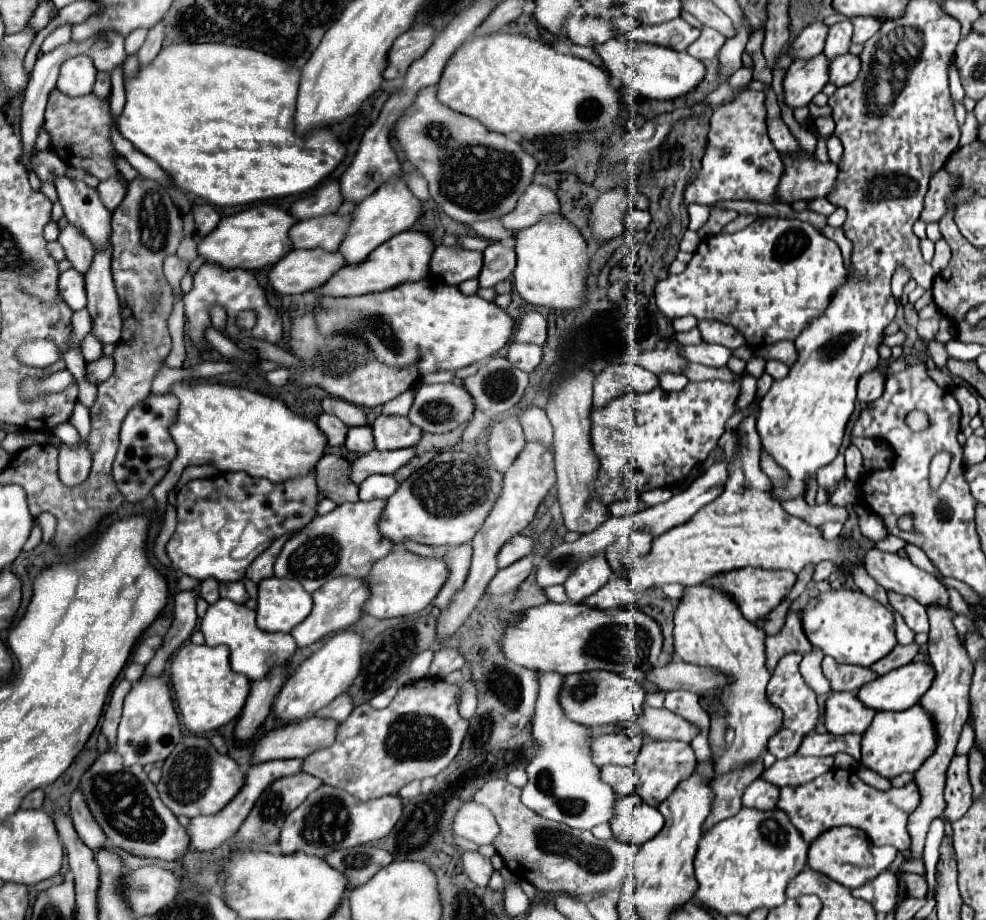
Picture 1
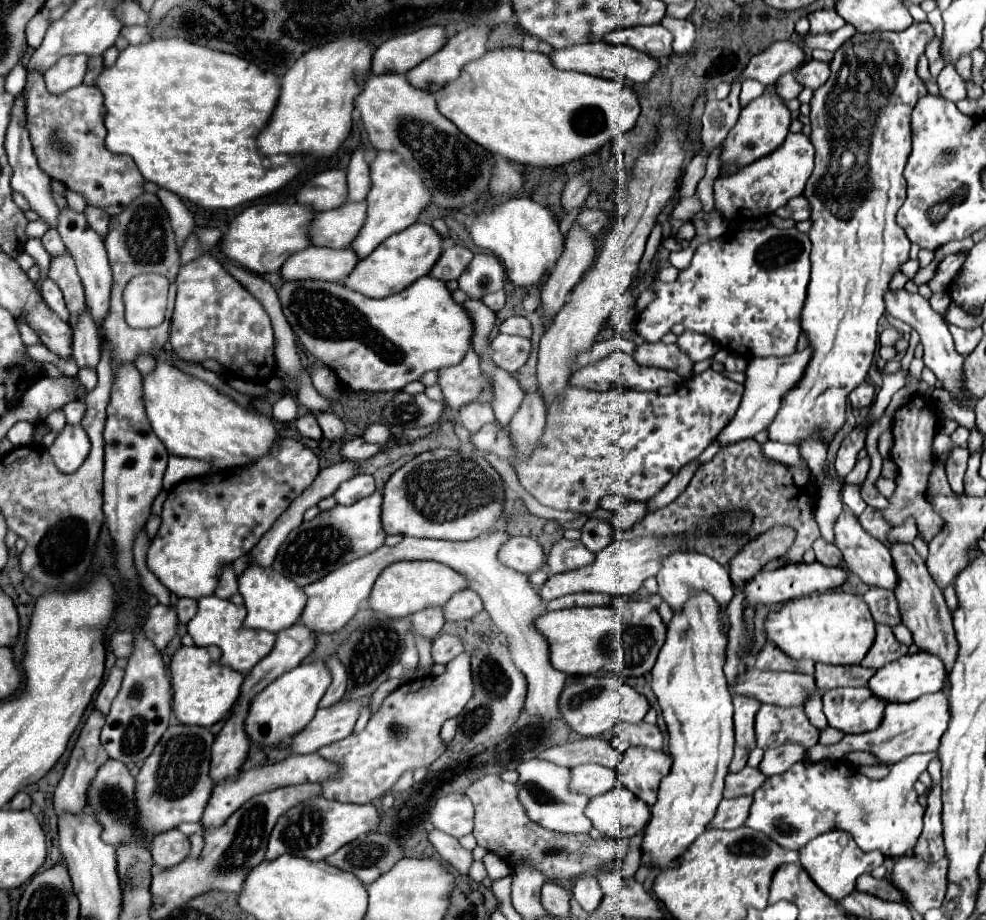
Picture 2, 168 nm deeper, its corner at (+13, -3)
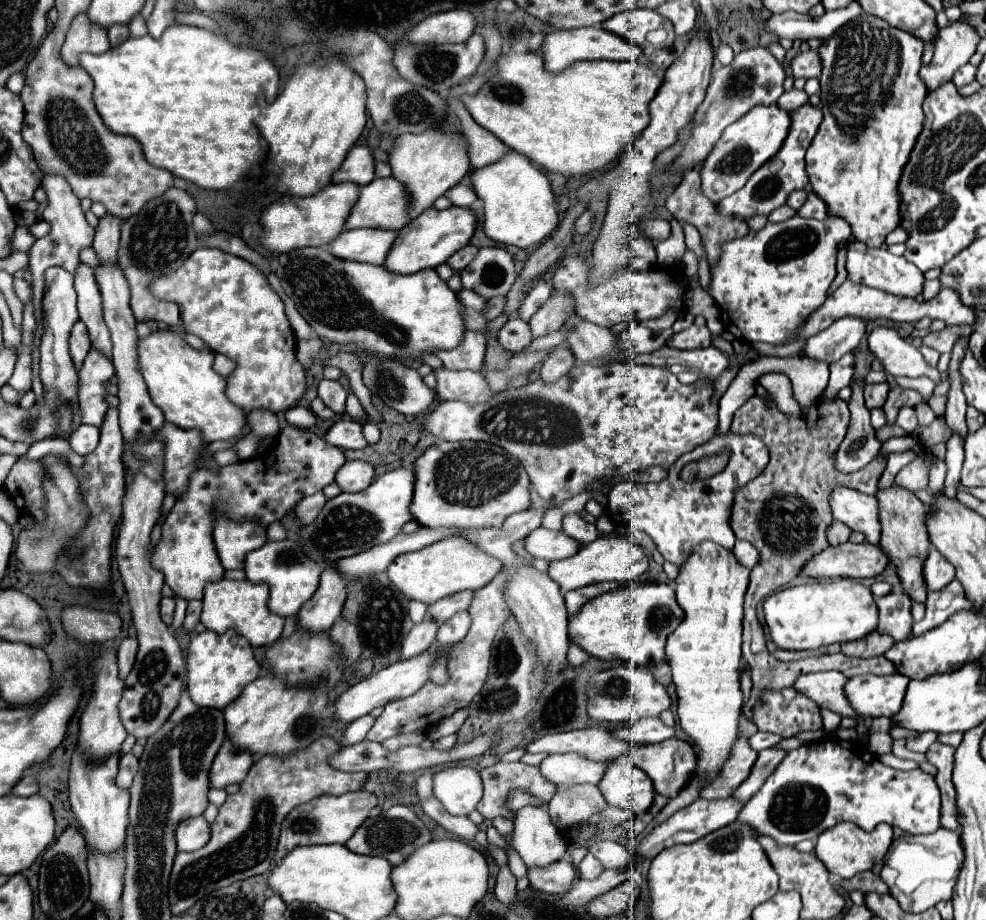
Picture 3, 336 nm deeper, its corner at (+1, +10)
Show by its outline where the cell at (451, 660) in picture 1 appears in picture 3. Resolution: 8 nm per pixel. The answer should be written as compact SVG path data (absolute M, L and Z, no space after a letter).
M459 612L457 616L453 616L453 618L449 618L447 622L441 624L441 628L437 632L437 642L453 646L467 636L469 626L471 626L469 612Z

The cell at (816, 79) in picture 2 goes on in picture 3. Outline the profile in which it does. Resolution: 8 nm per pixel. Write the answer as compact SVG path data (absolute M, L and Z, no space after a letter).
M803 50L791 60L793 76L795 78L819 78L823 70L823 60L817 50Z

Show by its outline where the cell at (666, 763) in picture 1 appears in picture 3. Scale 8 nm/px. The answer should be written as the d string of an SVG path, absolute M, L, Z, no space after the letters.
M679 738L633 746L635 764L653 780L655 792L667 798L675 798L689 782L695 758L691 744Z

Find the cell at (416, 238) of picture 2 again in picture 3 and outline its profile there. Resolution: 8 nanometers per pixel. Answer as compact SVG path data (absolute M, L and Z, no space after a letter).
M451 206L447 210L427 208L417 220L411 220L397 232L397 240L391 246L383 266L395 274L415 274L425 268L437 268L447 258L463 248L475 232L475 214L469 208Z

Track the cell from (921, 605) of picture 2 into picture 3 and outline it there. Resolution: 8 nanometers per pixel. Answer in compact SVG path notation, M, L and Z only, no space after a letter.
M893 486L889 490L879 490L879 508L881 508L881 550L889 558L889 564L895 568L903 592L919 604L927 600L927 586L923 578L923 564L929 552L929 532L927 532L927 506L913 496L913 492Z

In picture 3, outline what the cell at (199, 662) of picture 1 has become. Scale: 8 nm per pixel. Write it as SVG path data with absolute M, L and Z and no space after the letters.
M205 630L203 634L191 636L187 648L187 692L197 706L223 710L231 700L243 692L243 688L259 676L259 664L255 662L251 644L235 630L223 634Z

